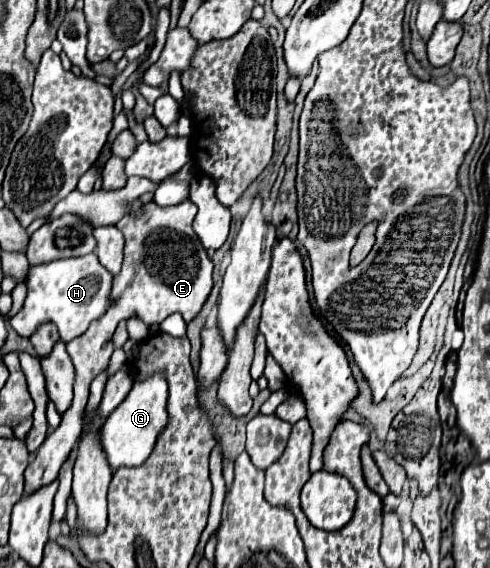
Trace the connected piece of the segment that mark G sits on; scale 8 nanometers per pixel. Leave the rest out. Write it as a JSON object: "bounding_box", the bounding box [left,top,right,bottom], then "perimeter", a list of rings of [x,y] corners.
{"bounding_box":[98,374,168,470],"perimeter":[[[154,374],[142,382],[136,380],[126,400],[104,420],[98,434],[102,450],[106,452],[112,470],[118,470],[120,466],[138,466],[150,456],[158,434],[168,422],[166,398],[168,398],[168,384],[162,374]]]}

